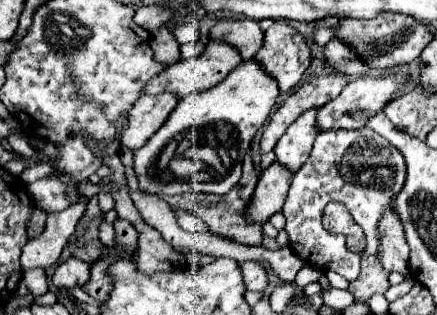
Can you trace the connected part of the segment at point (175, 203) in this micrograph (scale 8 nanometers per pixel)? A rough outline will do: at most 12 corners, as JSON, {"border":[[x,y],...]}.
{"border":[[246,154],[242,184],[226,196],[162,196],[202,218],[216,236],[262,244],[262,224],[244,220],[258,174]]}

